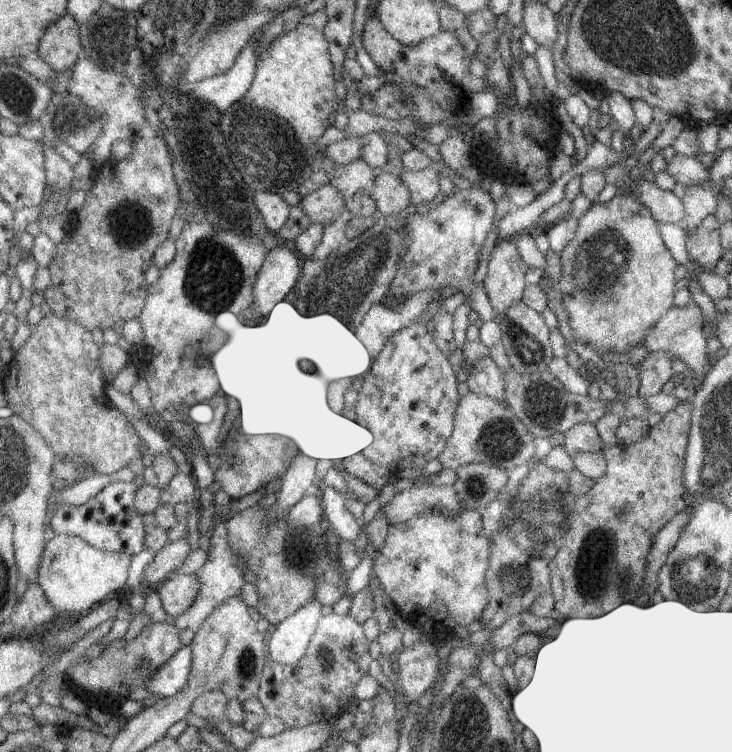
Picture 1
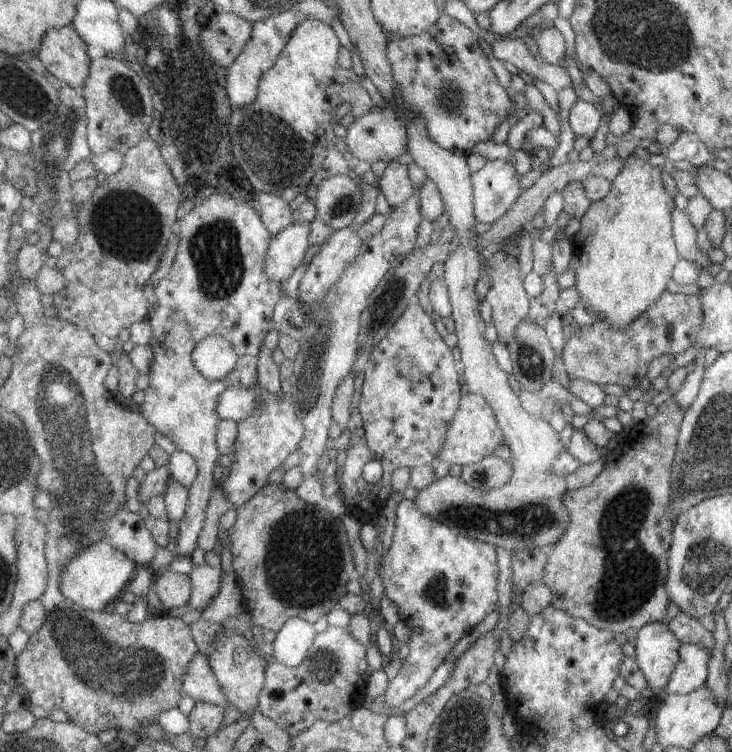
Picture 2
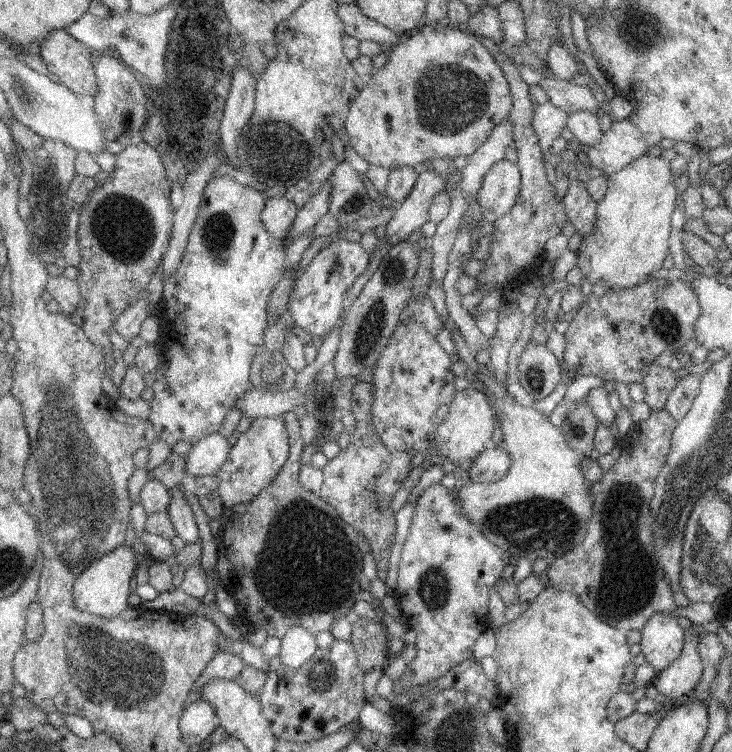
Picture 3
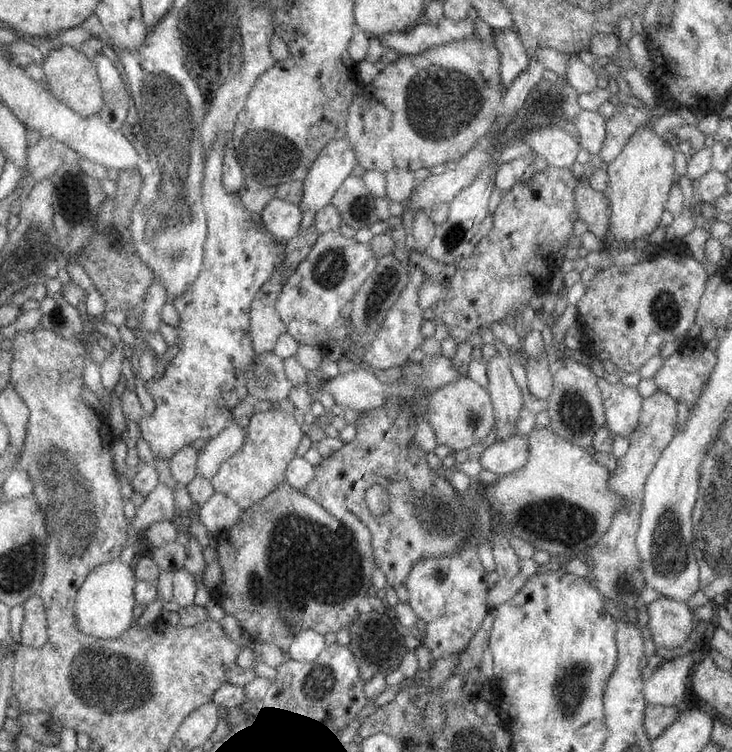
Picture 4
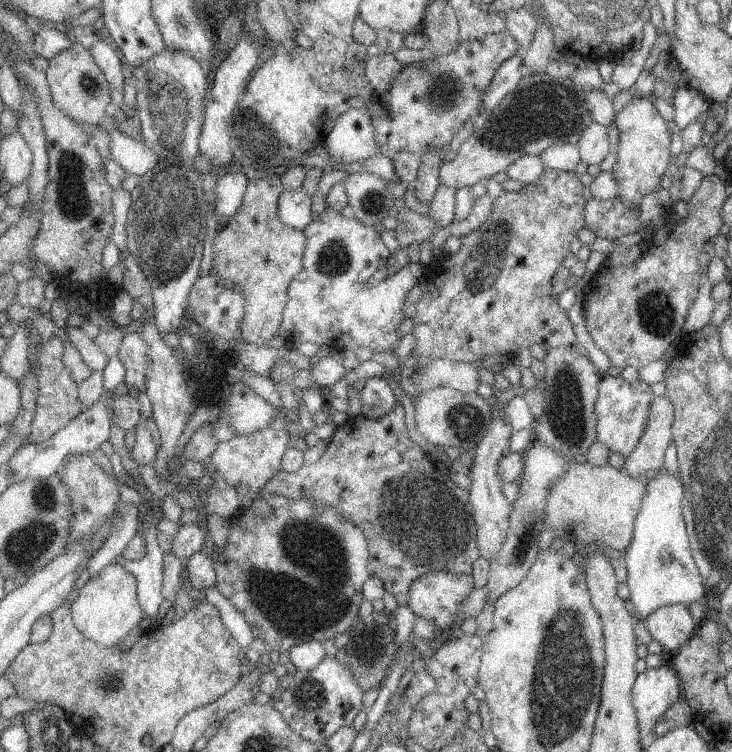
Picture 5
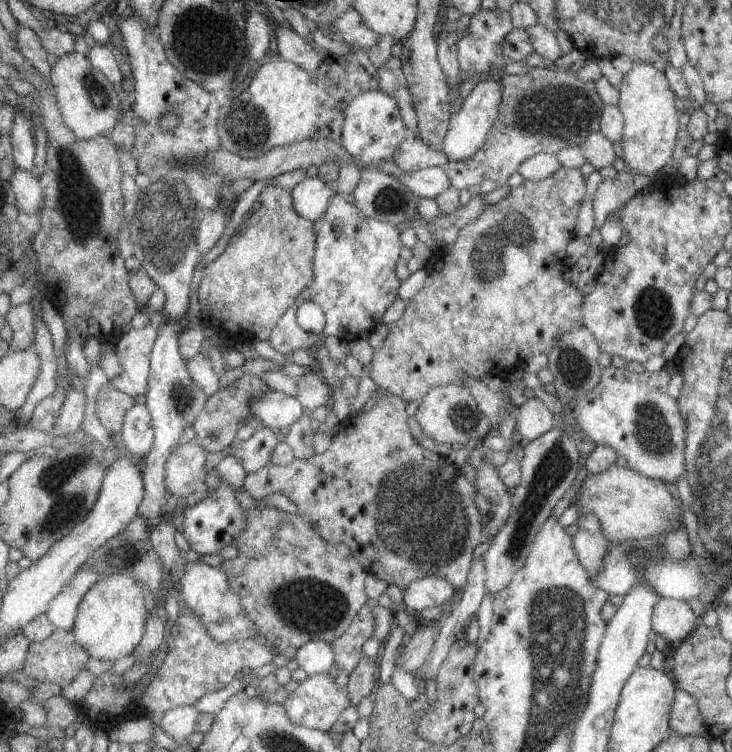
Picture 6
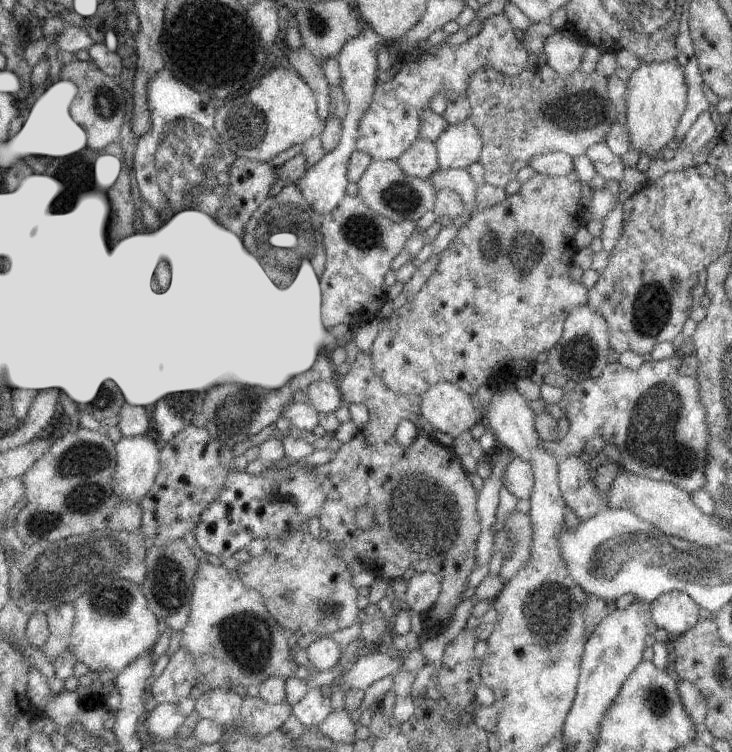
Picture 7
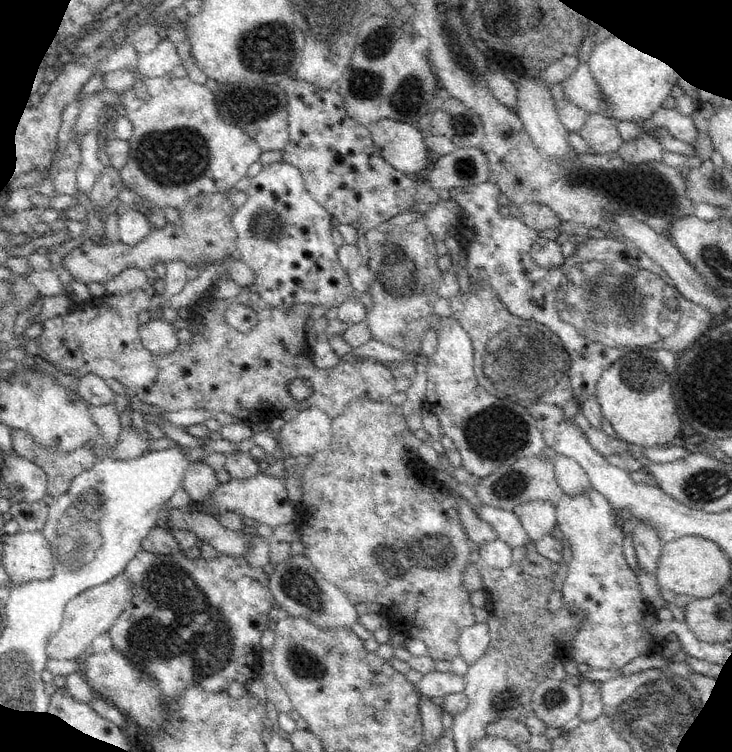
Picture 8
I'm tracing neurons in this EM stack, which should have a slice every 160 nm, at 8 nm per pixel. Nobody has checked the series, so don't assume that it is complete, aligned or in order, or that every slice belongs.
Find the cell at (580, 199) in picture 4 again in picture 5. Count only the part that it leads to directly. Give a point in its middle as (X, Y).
(607, 220)

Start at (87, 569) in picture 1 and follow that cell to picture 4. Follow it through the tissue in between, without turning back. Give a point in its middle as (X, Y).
(104, 608)

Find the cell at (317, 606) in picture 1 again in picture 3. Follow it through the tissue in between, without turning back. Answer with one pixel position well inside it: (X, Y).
(300, 645)

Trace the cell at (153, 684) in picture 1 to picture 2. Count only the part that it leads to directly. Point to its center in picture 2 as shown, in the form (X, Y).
(201, 685)

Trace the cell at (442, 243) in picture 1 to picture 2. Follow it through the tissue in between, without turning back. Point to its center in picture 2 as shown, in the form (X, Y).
(497, 187)

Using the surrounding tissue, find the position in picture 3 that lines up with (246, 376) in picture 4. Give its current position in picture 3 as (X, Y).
(249, 369)

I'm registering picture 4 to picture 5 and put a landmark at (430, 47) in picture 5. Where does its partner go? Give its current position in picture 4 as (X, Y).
(427, 54)

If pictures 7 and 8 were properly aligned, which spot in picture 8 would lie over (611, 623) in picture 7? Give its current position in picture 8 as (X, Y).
(37, 490)

